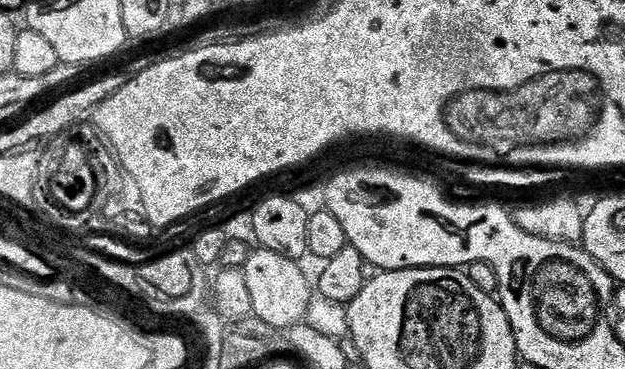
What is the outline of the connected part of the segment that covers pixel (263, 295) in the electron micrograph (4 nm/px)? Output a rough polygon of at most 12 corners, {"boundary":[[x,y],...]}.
{"boundary":[[264,248],[243,269],[252,317],[288,330],[315,297],[296,258]]}

